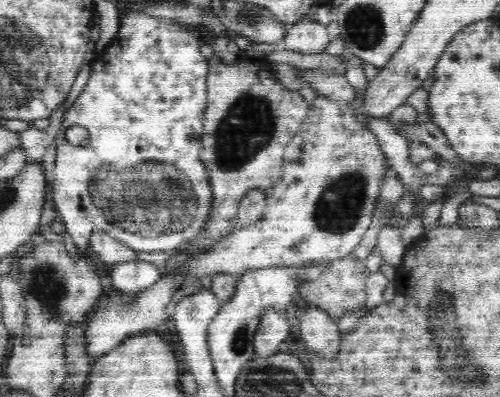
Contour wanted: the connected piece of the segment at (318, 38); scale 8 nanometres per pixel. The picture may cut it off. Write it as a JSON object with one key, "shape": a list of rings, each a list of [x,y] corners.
{"shape":[[[309,17],[288,25],[283,39],[287,50],[303,53],[321,53],[331,40],[327,26]]]}

